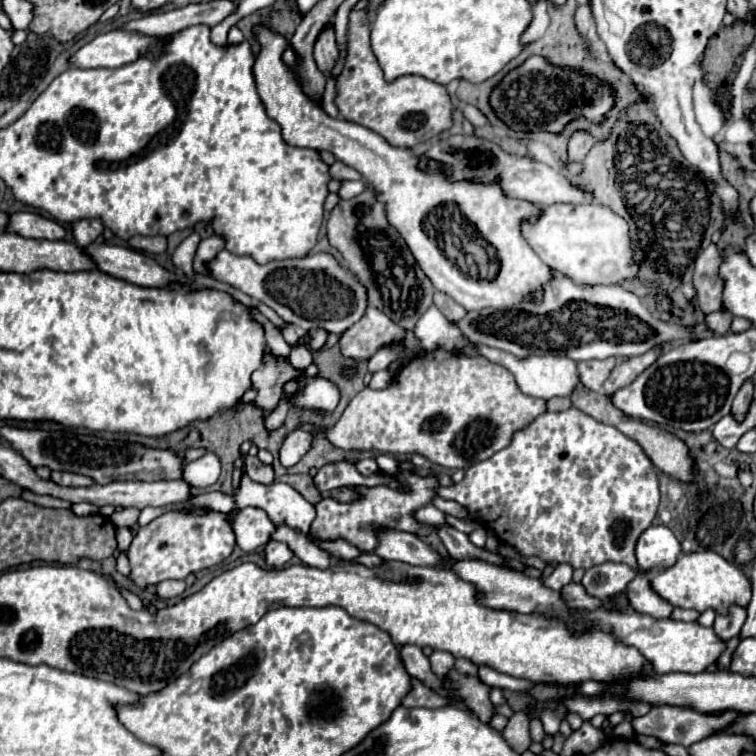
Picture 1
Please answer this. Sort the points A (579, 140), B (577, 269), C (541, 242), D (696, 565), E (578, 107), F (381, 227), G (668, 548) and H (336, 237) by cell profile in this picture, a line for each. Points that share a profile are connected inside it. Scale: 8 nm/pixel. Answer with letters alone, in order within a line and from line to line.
A
B C
D
E
F H
G

